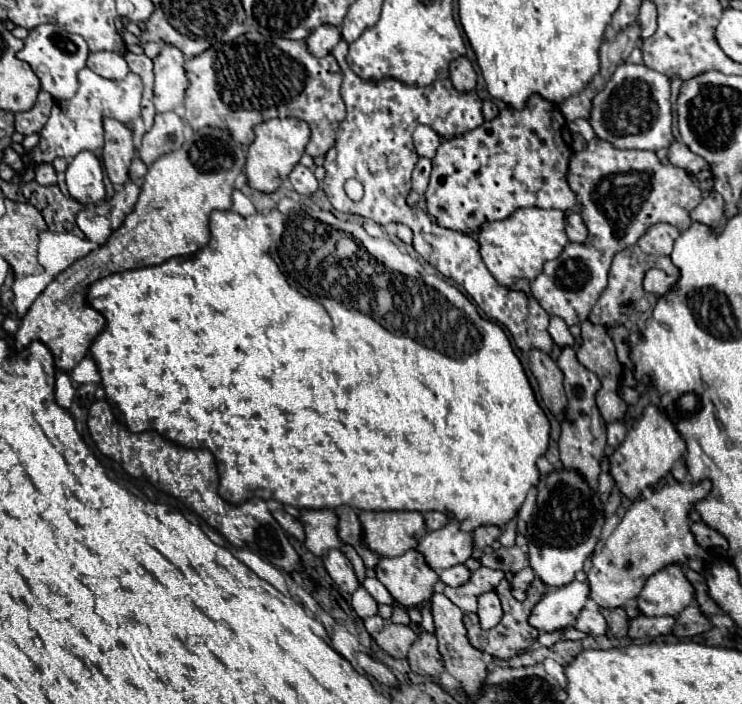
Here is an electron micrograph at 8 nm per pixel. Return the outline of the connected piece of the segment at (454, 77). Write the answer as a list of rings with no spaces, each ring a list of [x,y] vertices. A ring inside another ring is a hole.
[[[457,58],[453,64],[451,64],[451,70],[449,70],[449,78],[453,82],[453,86],[459,90],[459,92],[471,92],[475,90],[475,84],[477,84],[477,74],[471,66],[471,62],[467,58]]]

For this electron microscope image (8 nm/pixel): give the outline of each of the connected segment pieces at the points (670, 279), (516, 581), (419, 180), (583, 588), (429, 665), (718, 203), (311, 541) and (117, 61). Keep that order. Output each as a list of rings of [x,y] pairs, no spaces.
[[[647,270],[645,274],[645,292],[649,296],[663,298],[677,282],[677,276],[667,276],[663,270]]]
[[[527,566],[527,568],[523,568],[521,572],[515,574],[515,578],[511,580],[511,586],[513,586],[513,594],[515,594],[515,598],[525,600],[525,588],[533,582],[533,578],[535,578],[535,572],[531,570],[531,566]]]
[[[419,158],[415,170],[413,170],[413,190],[417,194],[425,194],[427,184],[429,184],[429,174],[431,174],[431,160],[429,158]]]
[[[577,580],[557,590],[549,590],[541,598],[541,602],[533,608],[529,624],[543,632],[553,632],[571,626],[575,624],[587,598],[589,598],[589,586]]]
[[[429,632],[419,634],[419,638],[413,642],[409,650],[407,660],[411,670],[423,676],[439,676],[445,670],[443,658],[437,650],[437,638],[435,634],[429,634]]]
[[[711,192],[707,198],[701,200],[701,204],[691,210],[691,220],[693,222],[703,222],[705,226],[715,228],[719,220],[723,218],[723,198],[719,192]]]
[[[301,510],[301,524],[305,526],[305,546],[315,554],[315,556],[327,556],[327,552],[331,548],[341,550],[357,572],[359,580],[365,578],[365,564],[359,558],[359,554],[355,552],[355,548],[351,544],[341,542],[341,538],[337,536],[337,518],[333,510]]]
[[[91,52],[87,60],[87,68],[109,80],[123,80],[129,72],[125,58],[115,52]]]

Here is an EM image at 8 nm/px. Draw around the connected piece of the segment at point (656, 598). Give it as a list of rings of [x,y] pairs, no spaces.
[[[671,564],[645,582],[637,602],[645,616],[677,616],[695,602],[695,590],[681,566]]]

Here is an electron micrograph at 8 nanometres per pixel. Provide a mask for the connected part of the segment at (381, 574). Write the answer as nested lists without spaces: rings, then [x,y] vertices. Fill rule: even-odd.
[[[409,550],[399,558],[379,558],[377,578],[387,586],[391,596],[405,608],[429,602],[439,574],[427,566],[423,554]]]

